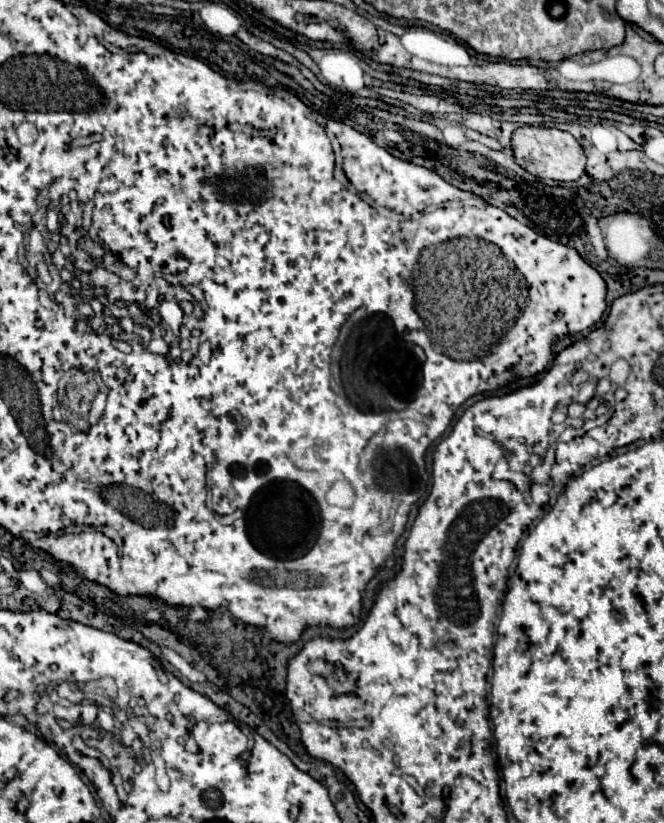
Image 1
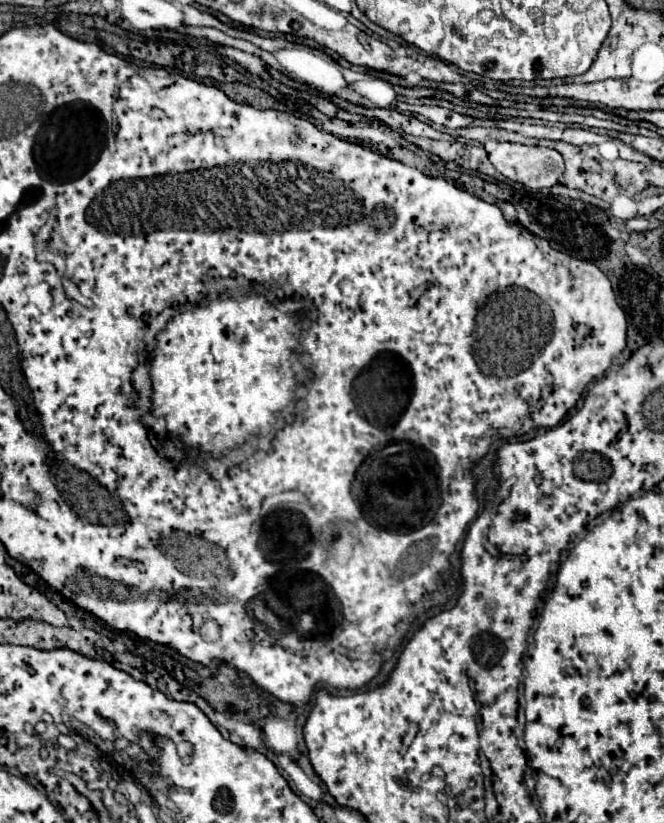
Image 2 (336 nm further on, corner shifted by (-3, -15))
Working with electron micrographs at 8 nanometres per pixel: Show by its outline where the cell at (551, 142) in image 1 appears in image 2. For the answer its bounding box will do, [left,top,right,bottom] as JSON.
[489,143,563,189]

